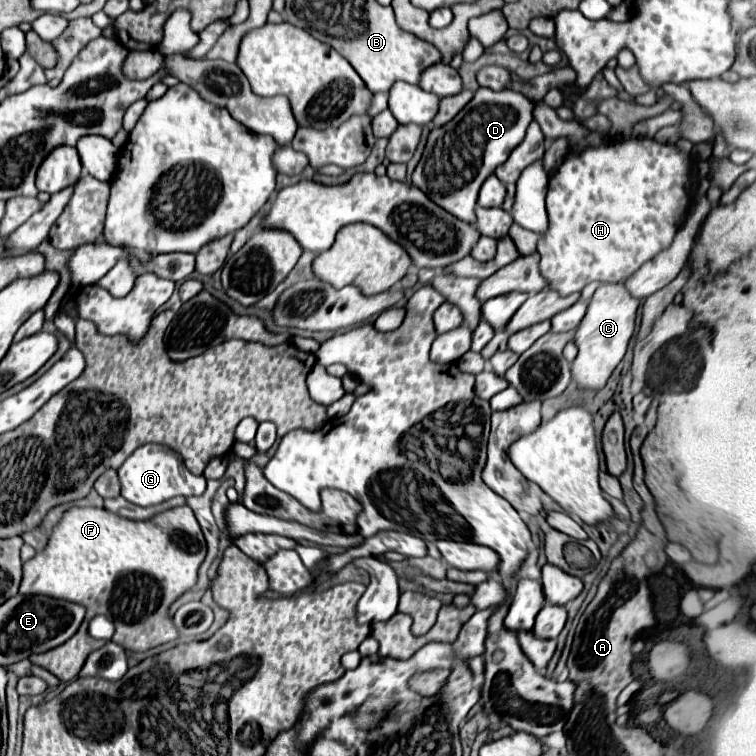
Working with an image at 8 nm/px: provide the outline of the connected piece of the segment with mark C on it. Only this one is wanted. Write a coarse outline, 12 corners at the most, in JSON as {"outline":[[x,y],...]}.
{"outline":[[603,284],[575,332],[571,380],[601,390],[623,360],[639,298]]}

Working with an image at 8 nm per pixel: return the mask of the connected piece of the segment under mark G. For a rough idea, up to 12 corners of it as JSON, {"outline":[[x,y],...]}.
{"outline":[[161,444],[139,446],[117,470],[121,496],[155,506],[201,496],[205,478]]}

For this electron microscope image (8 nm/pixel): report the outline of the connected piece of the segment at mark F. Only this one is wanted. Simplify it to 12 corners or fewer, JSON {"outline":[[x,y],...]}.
{"outline":[[187,504],[155,520],[69,508],[23,563],[23,596],[85,604],[33,664],[63,682],[111,642],[179,638],[167,610],[207,554]]}

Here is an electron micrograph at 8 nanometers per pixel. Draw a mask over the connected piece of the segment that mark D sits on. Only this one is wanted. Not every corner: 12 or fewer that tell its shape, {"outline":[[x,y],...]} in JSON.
{"outline":[[479,88],[429,132],[411,182],[475,222],[481,184],[521,144],[533,102]]}

